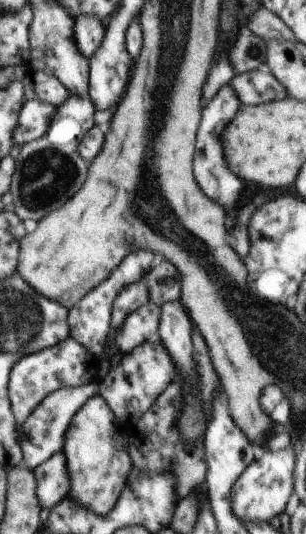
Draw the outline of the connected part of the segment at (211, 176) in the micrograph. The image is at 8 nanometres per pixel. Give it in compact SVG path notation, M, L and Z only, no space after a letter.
M226 84L214 100L210 100L204 110L202 110L202 122L200 122L200 130L198 130L198 140L196 140L196 154L194 154L194 176L196 182L200 184L202 192L212 198L214 202L220 202L228 216L236 216L238 212L238 200L242 196L242 180L238 176L234 176L230 172L230 168L226 166L224 154L222 154L222 144L220 144L220 134L224 130L224 126L234 118L234 114L240 108L240 100L234 94L234 88L230 84Z

